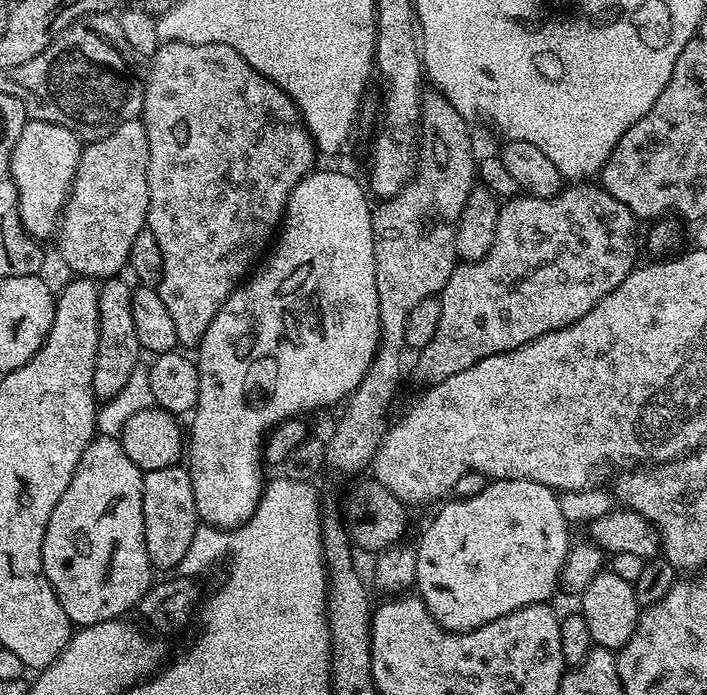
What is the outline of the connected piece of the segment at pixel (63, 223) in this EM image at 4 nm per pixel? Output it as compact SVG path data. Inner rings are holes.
M140 118L122 122L106 138L83 145L58 229L60 256L72 274L103 282L125 271L130 246L148 223L149 162L150 146Z

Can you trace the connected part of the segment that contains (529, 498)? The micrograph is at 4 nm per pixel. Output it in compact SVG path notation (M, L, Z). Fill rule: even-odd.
M492 480L476 496L452 498L444 503L421 534L420 544L415 545L418 570L414 585L428 613L444 629L469 632L527 604L543 604L553 599L570 547L570 521L562 514L560 497L553 489L529 480Z

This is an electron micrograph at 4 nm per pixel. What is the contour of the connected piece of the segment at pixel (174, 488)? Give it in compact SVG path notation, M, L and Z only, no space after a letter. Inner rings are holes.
M171 464L166 466L166 470L150 470L144 473L142 514L149 564L156 570L179 569L182 558L186 558L186 550L190 550L190 542L194 542L198 527L194 486L190 482L187 467Z

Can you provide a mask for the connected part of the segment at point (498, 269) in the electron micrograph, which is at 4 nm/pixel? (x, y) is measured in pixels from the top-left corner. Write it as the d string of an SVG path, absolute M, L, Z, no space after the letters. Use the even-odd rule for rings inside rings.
M576 182L568 187L548 200L527 194L517 194L505 199L500 204L500 213L496 219L496 229L494 230L494 242L488 253L481 260L457 263L456 269L450 274L446 286L440 291L438 297L441 304L441 314L439 315L437 330L429 344L419 349L417 355L420 357L416 360L416 376L424 383L424 386L442 382L446 378L450 378L450 374L459 374L462 370L470 370L470 366L474 366L474 362L482 362L482 358L490 358L494 354L502 354L503 352L513 352L518 346L529 344L530 341L542 334L578 322L578 318L590 314L590 310L594 310L594 306L598 306L598 302L602 302L602 298L606 298L606 294L610 294L618 286L622 286L624 279L632 273L633 268L637 267L636 224L638 225L638 220L632 215L632 211L626 206L622 206L622 202L618 202L618 198L611 196L605 188L600 187L599 183Z

